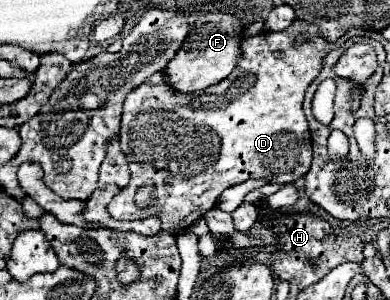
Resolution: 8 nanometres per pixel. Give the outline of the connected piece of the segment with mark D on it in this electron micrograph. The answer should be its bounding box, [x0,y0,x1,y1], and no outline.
[108,19,360,233]

